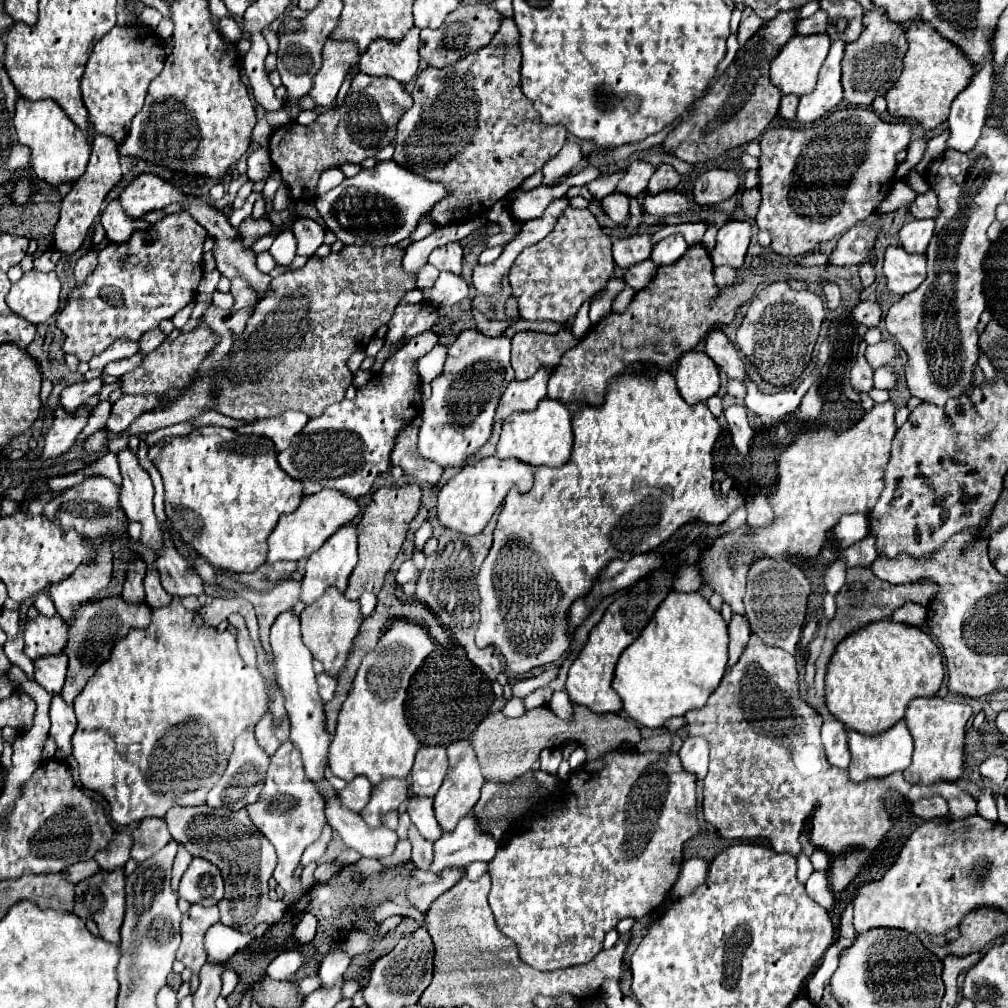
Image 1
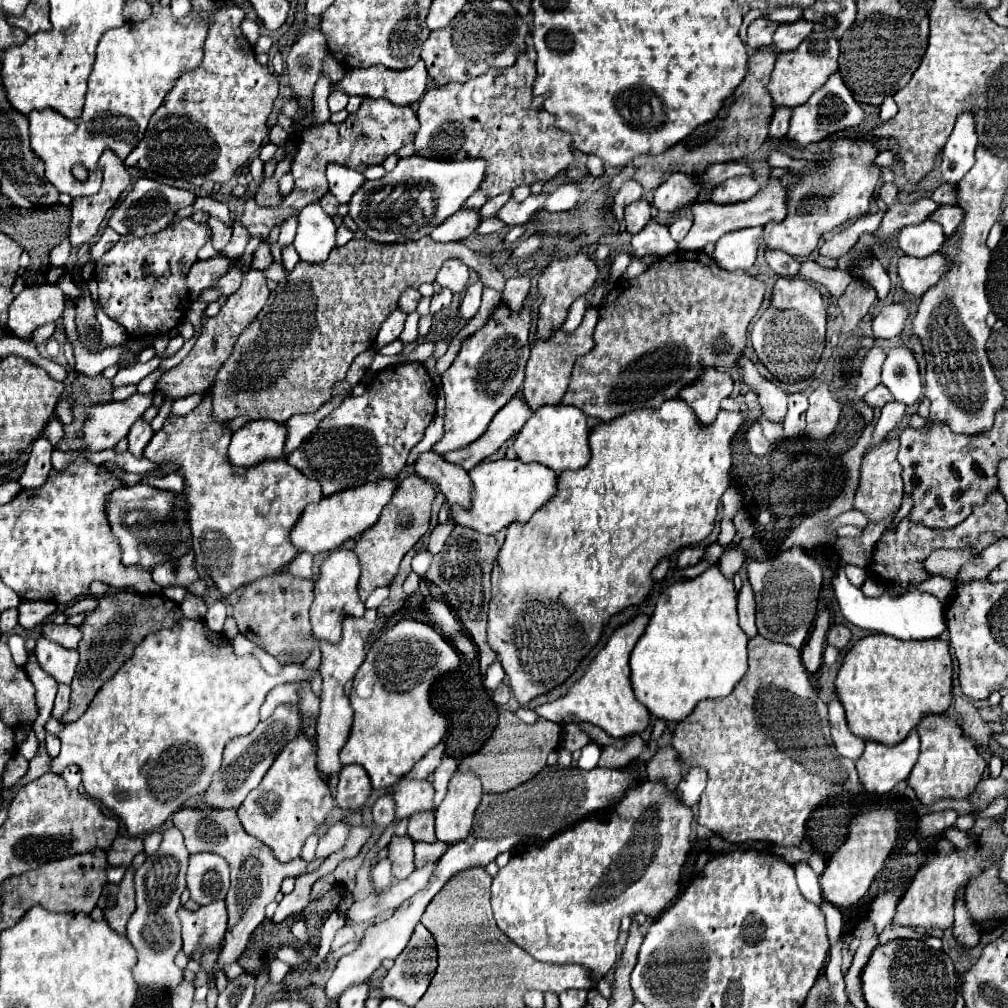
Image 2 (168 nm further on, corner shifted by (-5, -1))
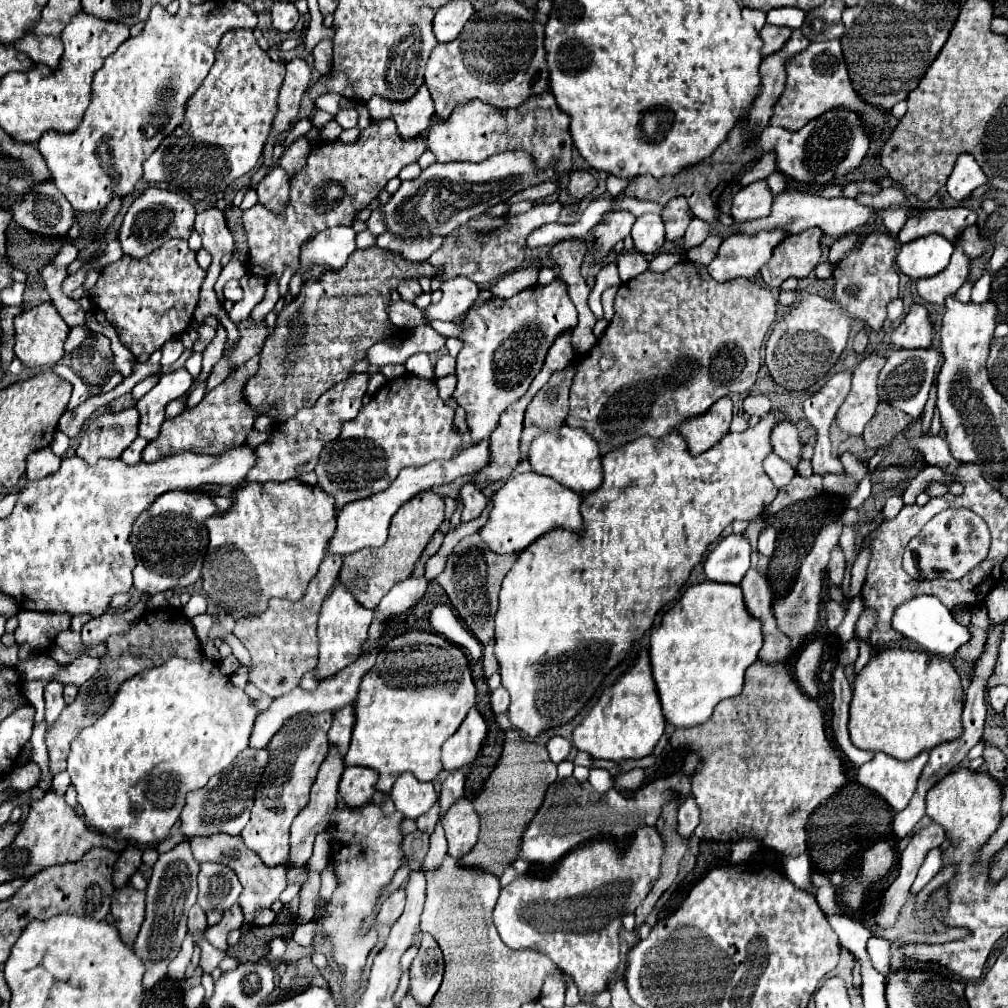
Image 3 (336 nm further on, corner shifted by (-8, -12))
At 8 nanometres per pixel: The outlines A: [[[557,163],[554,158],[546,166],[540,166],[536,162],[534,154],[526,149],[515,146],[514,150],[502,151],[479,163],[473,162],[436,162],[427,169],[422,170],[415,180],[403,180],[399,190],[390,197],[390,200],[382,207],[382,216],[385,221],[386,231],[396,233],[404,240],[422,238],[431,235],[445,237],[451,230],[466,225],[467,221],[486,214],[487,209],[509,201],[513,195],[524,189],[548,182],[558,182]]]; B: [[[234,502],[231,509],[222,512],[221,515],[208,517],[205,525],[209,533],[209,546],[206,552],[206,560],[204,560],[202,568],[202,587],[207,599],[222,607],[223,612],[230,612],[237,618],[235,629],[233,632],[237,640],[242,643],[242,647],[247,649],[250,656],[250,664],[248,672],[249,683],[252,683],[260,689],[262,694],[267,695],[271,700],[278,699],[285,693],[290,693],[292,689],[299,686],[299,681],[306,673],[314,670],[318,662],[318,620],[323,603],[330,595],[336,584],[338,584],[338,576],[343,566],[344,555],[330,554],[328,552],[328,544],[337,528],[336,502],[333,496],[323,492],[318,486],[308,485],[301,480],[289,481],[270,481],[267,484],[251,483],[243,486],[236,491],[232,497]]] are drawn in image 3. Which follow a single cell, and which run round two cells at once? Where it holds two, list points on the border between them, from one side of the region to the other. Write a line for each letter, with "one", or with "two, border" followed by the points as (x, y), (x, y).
A: one
B: two, border (328, 552), (298, 600), (273, 597), (264, 611), (236, 617)

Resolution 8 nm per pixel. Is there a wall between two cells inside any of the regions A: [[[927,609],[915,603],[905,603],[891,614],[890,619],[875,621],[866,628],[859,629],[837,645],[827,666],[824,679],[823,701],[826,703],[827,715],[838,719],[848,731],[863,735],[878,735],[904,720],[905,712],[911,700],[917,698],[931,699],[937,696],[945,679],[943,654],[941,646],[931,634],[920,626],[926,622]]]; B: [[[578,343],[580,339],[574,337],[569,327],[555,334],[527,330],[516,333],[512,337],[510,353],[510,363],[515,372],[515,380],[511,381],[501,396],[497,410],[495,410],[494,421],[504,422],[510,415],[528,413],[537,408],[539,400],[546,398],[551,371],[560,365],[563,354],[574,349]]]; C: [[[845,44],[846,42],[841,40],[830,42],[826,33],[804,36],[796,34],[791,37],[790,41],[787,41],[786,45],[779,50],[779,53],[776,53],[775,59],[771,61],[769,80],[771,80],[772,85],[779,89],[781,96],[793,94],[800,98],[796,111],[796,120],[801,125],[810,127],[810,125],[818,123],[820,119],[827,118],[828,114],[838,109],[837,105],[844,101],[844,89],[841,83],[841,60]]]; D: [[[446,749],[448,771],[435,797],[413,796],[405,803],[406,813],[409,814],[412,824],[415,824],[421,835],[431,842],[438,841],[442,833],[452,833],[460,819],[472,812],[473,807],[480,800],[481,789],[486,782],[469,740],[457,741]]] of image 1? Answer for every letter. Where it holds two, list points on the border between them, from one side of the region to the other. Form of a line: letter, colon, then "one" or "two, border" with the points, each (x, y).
A: two, border (890, 619), (905, 623), (919, 626)
B: two, border (550, 371), (547, 368), (541, 367), (530, 377), (524, 380), (515, 380)
C: two, border (830, 42), (828, 53), (818, 70), (814, 88), (799, 97)
D: two, border (434, 798), (432, 804), (434, 818), (442, 832)

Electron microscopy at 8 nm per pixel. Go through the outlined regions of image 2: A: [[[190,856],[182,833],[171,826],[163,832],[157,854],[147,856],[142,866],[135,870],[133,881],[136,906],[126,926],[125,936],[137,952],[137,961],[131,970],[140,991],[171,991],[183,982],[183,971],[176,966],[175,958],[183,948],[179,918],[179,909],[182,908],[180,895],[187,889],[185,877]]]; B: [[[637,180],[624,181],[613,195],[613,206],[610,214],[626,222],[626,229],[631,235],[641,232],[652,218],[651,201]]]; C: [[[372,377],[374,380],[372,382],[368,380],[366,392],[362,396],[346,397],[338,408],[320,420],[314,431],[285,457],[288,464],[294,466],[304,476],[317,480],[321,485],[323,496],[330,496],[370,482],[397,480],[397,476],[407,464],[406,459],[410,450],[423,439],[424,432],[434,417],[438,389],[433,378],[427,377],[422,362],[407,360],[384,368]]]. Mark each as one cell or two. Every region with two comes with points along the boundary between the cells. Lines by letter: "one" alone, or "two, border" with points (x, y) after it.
A: one
B: two, border (644, 197), (628, 204), (623, 209), (623, 218)
C: one

